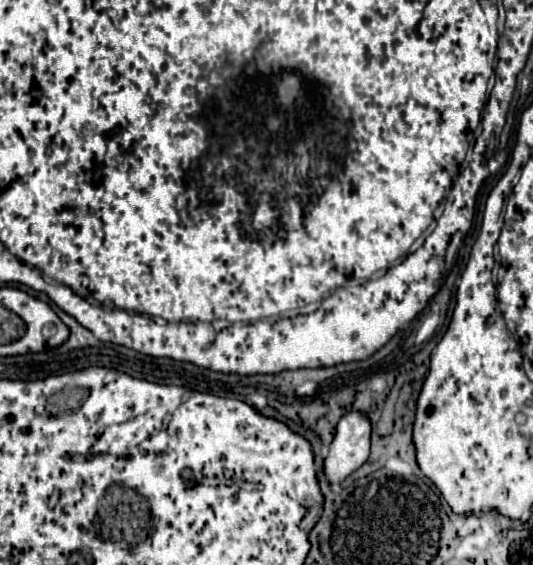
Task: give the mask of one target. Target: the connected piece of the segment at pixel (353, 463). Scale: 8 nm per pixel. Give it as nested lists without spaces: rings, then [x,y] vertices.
[[[349,411],[339,419],[331,451],[325,457],[325,473],[331,483],[343,481],[369,457],[371,419],[363,411]]]

